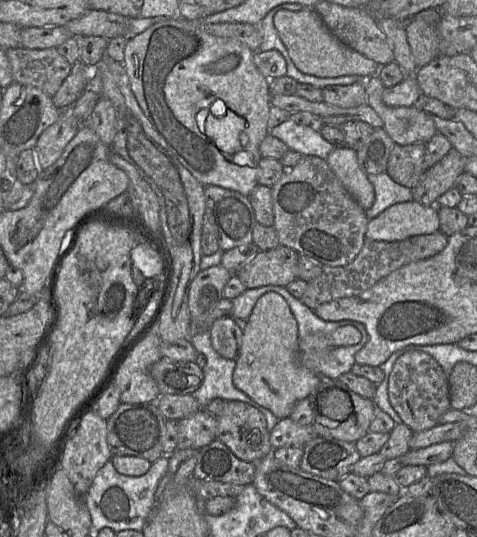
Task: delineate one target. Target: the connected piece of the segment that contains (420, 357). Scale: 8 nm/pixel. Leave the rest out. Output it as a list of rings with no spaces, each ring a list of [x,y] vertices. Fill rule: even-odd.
[[[406,351],[395,361],[388,377],[388,395],[401,421],[413,432],[436,426],[439,418],[451,409],[447,376],[435,359],[422,351]]]

